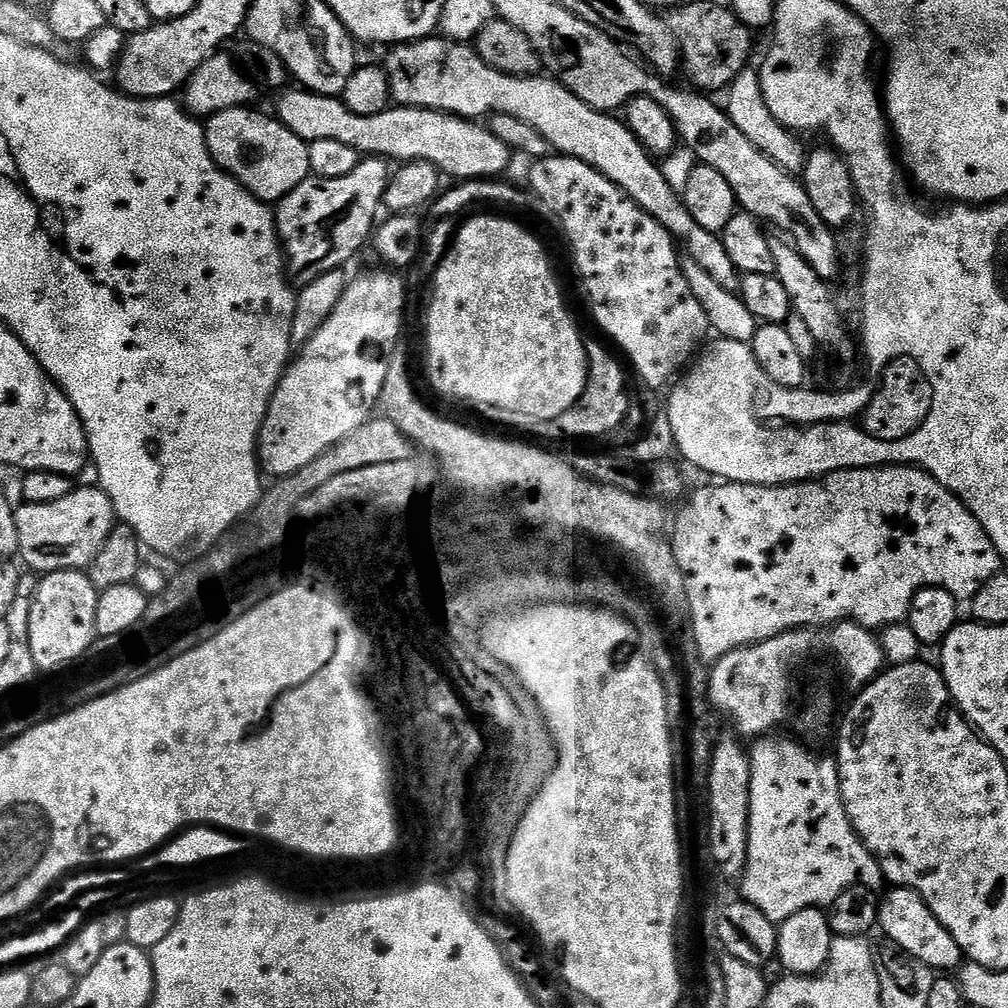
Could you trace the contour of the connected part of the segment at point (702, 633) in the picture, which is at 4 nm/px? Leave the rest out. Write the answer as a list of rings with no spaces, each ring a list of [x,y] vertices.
[[[881,466],[878,468],[845,468],[842,472],[829,472],[828,475],[819,477],[807,482],[798,484],[733,484],[731,482],[712,482],[709,488],[700,488],[688,501],[684,504],[684,509],[676,516],[670,524],[670,543],[672,545],[673,556],[676,559],[676,565],[680,568],[682,578],[685,580],[685,594],[687,596],[686,608],[692,615],[692,636],[696,639],[696,648],[700,651],[700,656],[705,660],[708,666],[721,660],[726,654],[730,654],[739,648],[749,648],[752,644],[757,644],[763,640],[774,638],[783,632],[791,632],[793,628],[810,628],[815,629],[817,626],[831,626],[842,620],[852,620],[856,624],[862,625],[863,628],[873,630],[881,630],[888,628],[892,624],[902,624],[907,621],[908,611],[910,610],[910,602],[914,598],[914,594],[918,594],[918,590],[923,588],[941,588],[942,590],[950,590],[950,594],[954,594],[956,599],[961,602],[971,601],[974,594],[978,594],[978,590],[982,590],[982,586],[986,586],[986,582],[990,582],[990,578],[1001,575],[1002,565],[1000,555],[994,546],[992,539],[986,534],[986,530],[982,530],[982,526],[978,522],[978,518],[974,518],[974,514],[970,514],[968,507],[961,502],[956,495],[950,490],[946,490],[946,486],[942,486],[936,479],[924,469],[915,466]]]

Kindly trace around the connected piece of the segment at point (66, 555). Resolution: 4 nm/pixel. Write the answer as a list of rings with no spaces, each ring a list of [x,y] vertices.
[[[95,485],[74,488],[69,495],[57,502],[21,503],[16,508],[19,559],[37,574],[87,569],[105,545],[117,520],[109,496]]]

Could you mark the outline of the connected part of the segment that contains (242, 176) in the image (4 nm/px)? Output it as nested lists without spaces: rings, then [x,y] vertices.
[[[251,107],[231,108],[207,117],[204,137],[220,169],[233,176],[258,200],[279,202],[310,175],[308,144],[271,115],[251,112]]]

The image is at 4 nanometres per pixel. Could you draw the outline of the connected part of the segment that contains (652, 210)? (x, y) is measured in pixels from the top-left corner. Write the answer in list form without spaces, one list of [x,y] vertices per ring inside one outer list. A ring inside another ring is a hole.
[[[436,39],[413,40],[411,44],[397,44],[389,51],[392,53],[382,61],[382,67],[388,76],[388,85],[392,91],[392,100],[397,105],[405,108],[429,108],[435,112],[448,112],[451,116],[465,118],[487,118],[493,114],[499,114],[526,122],[526,126],[534,126],[534,130],[542,134],[549,149],[555,150],[561,156],[572,156],[575,160],[586,162],[586,166],[601,172],[607,180],[618,185],[639,208],[649,212],[671,234],[673,241],[678,242],[683,251],[685,248],[686,256],[698,262],[698,265],[702,266],[710,277],[722,286],[722,289],[739,293],[742,274],[734,266],[734,262],[730,262],[730,254],[726,254],[726,246],[720,241],[719,235],[710,230],[702,230],[702,226],[694,222],[694,214],[690,214],[690,210],[684,205],[681,193],[675,192],[669,182],[666,182],[661,165],[642,147],[623,119],[607,112],[597,112],[555,78],[545,78],[540,74],[507,76],[490,67],[476,53],[475,47],[464,42]]]

